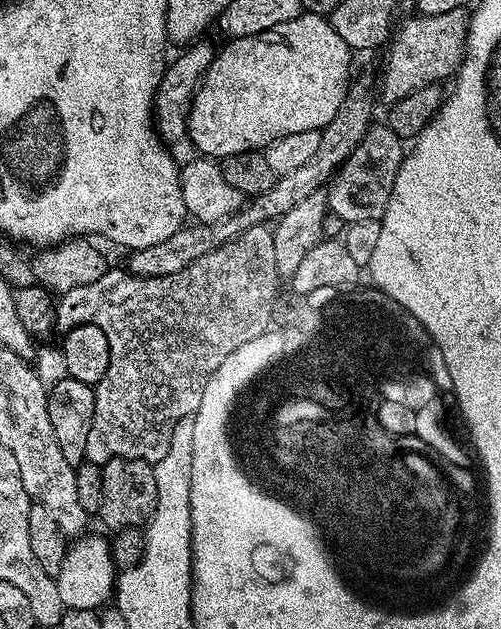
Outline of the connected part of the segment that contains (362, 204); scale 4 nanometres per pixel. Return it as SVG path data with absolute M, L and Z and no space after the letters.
M387 124L369 127L355 152L351 152L351 156L328 183L329 210L333 216L341 218L345 224L365 224L361 222L380 219L389 203L401 160L407 153L406 147L401 147L401 142L402 135L396 134Z

